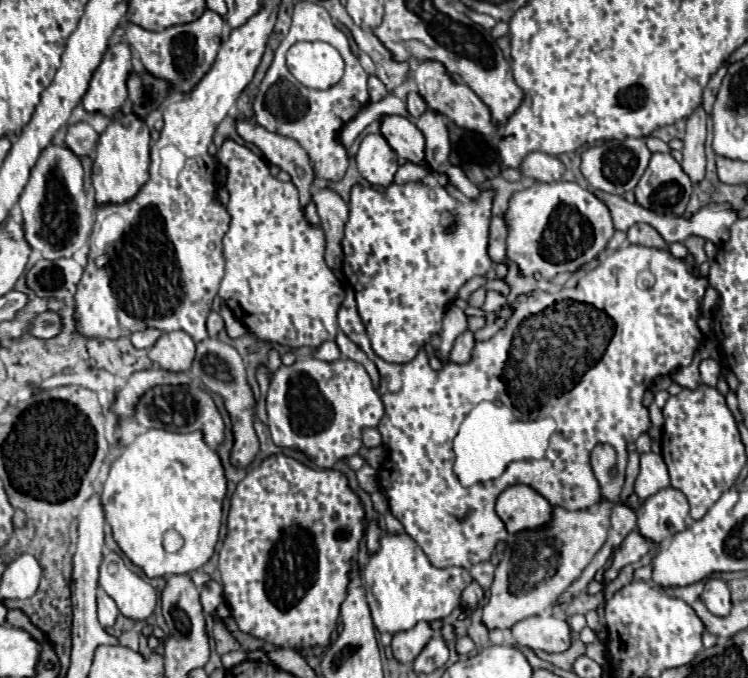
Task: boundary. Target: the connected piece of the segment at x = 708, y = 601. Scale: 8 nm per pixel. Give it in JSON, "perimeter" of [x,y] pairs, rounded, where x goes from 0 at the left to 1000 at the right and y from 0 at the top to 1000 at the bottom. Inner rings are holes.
{"perimeter":[[[948,854],[943,860],[943,872],[937,878],[945,898],[961,910],[969,910],[977,901],[977,883],[975,883],[975,866],[964,854]],[[948,863],[961,863],[961,869],[948,869]]]}

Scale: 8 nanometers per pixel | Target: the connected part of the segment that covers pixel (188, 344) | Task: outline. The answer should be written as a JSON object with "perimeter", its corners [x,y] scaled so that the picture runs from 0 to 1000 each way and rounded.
{"perimeter":[[[245,488],[218,491],[199,515],[199,529],[223,547],[253,547],[261,527],[261,506]]]}

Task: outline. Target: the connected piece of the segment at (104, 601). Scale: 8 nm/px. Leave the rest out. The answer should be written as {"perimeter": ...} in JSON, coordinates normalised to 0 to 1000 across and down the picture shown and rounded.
{"perimeter":[[[132,875],[130,881],[130,904],[132,904],[132,919],[138,925],[148,925],[159,907],[159,898],[154,886],[143,875]]]}

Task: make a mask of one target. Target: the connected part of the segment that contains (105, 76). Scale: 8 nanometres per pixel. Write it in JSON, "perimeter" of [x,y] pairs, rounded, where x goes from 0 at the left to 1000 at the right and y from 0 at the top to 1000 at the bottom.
{"perimeter":[[[170,63],[148,66],[135,96],[127,102],[119,131],[111,143],[116,167],[154,173],[170,146],[170,114],[175,111],[175,72]]]}

